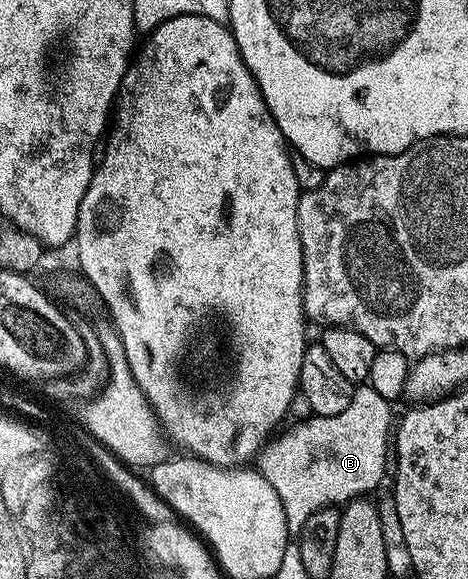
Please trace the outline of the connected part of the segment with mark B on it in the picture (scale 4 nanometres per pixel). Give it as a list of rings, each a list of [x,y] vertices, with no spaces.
[[[368,385],[356,388],[351,397],[351,405],[347,405],[345,413],[335,413],[331,417],[313,415],[306,423],[293,427],[291,436],[297,439],[293,443],[287,437],[281,440],[265,457],[262,474],[270,485],[279,493],[279,501],[283,501],[283,513],[287,517],[287,529],[290,536],[300,536],[312,523],[314,516],[322,514],[326,509],[344,505],[351,499],[368,496],[385,479],[385,470],[391,467],[391,432],[395,427],[395,415],[390,400],[379,397],[375,389]]]

